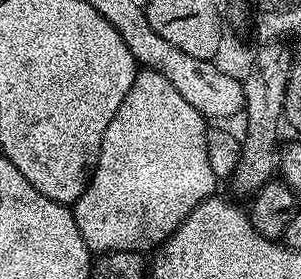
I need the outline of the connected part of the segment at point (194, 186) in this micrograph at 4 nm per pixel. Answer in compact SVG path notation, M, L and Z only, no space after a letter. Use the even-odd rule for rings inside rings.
M139 69L134 77L124 104L116 112L104 140L100 144L98 163L86 183L84 192L73 203L76 228L84 236L87 248L98 254L112 250L153 251L172 237L176 228L196 207L215 193L216 179L208 164L206 147L207 119L168 84L168 80L155 70Z

